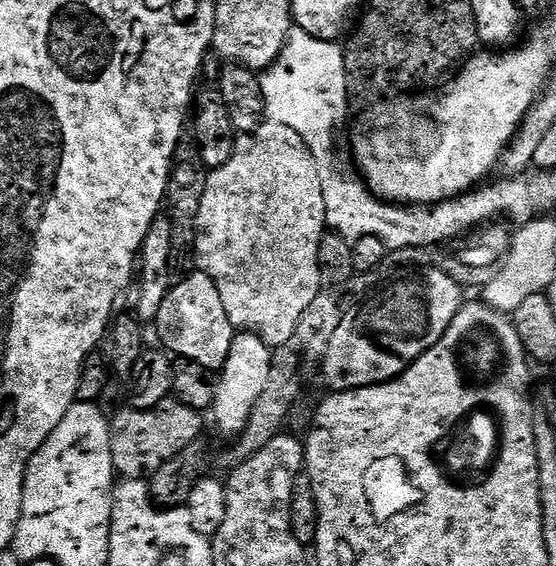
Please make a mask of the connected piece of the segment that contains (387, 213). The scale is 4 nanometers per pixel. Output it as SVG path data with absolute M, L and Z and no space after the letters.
M293 26L292 30L288 32L282 53L278 53L272 66L260 75L264 114L267 122L281 123L294 129L294 133L298 133L298 137L302 137L306 149L310 151L320 170L320 184L324 198L324 222L329 232L338 234L341 238L349 241L364 237L376 237L385 244L389 252L407 247L436 249L451 240L467 235L469 231L489 221L496 221L501 217L520 221L529 214L529 212L527 213L528 183L524 177L504 177L501 183L494 183L483 189L473 189L463 195L457 195L454 199L448 199L445 203L397 205L377 199L368 191L363 182L343 175L336 168L336 122L339 121L340 114L348 107L348 83L350 84L350 76L344 61L344 47L339 42L314 37L298 26Z

